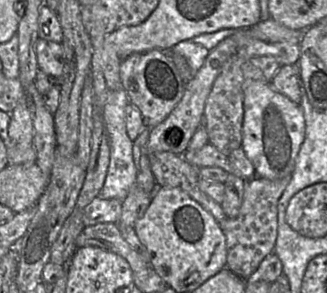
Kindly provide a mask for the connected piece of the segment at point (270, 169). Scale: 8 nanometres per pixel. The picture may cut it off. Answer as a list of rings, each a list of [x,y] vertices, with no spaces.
[[[271,81],[245,83],[242,148],[258,177],[276,180],[291,175],[304,137],[305,120],[300,104],[276,91]]]

